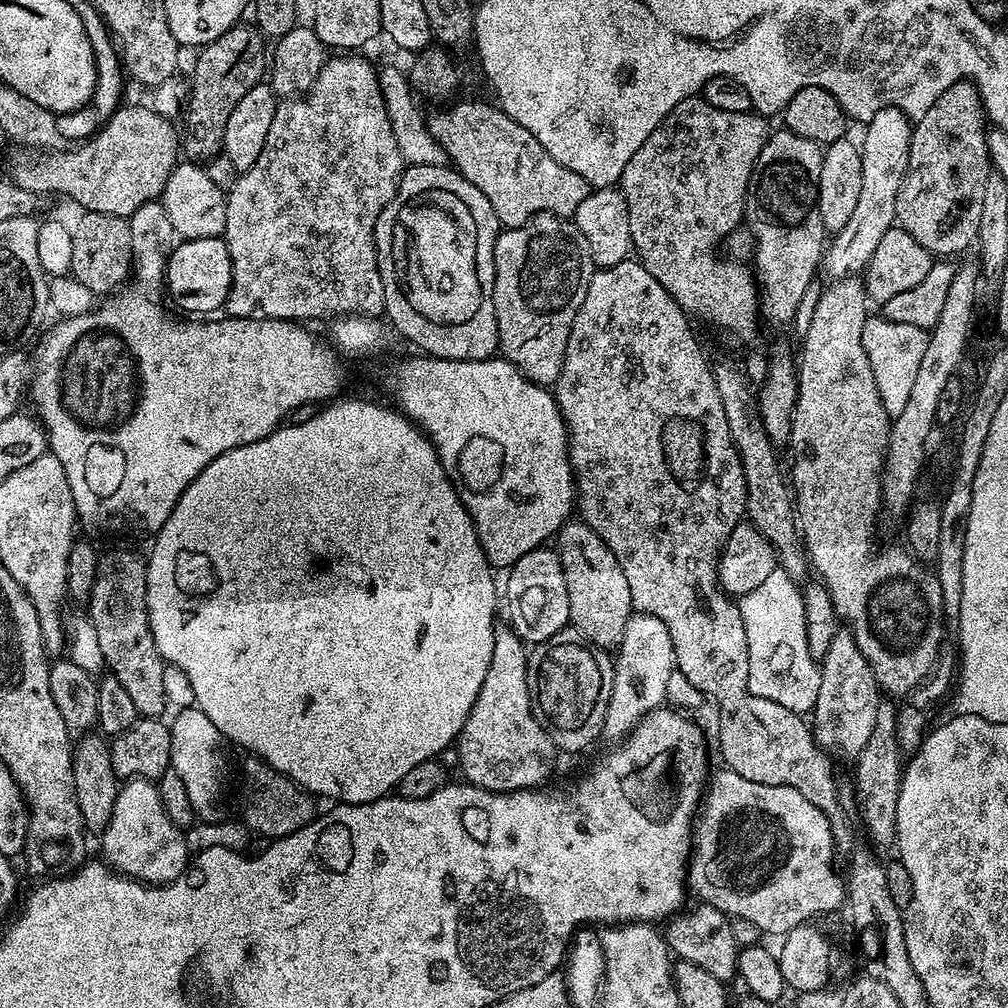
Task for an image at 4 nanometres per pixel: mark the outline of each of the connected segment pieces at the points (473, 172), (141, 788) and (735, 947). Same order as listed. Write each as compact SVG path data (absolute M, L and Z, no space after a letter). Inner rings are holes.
M464 100L453 108L444 108L427 117L428 130L433 138L442 146L448 155L448 164L460 173L466 182L478 186L482 194L486 194L486 202L494 206L494 214L500 219L504 228L517 228L533 220L535 216L549 215L565 218L575 217L578 206L582 206L582 198L586 198L590 185L582 174L574 174L574 170L566 170L562 162L550 158L546 154L546 146L526 130L526 126L518 126L514 118L510 118L495 103L483 104L480 100Z
M128 778L114 798L114 814L99 837L103 859L121 876L149 886L163 886L178 878L190 863L190 853L184 841L185 833L166 814L160 789L151 780Z
M700 902L697 905L697 908L689 907L671 917L666 924L668 929L663 929L662 935L668 941L669 949L679 959L694 962L694 966L702 966L702 970L714 974L714 978L719 980L735 981L740 967L741 947L735 942L730 918L709 904Z

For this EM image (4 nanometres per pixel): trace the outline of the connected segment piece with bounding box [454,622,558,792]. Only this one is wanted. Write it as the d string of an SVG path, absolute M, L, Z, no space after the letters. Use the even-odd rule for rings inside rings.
M497 623L494 630L494 658L490 662L490 670L486 672L486 682L482 682L482 690L478 690L478 698L454 745L460 759L459 771L464 771L463 779L467 783L491 792L520 792L524 788L539 788L556 764L557 746L532 713L532 696L528 692L529 655L529 649L520 635L507 623Z

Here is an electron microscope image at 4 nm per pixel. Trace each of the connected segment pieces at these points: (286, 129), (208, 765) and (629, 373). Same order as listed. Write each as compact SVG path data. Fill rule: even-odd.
M360 54L333 56L336 56L333 60L332 57L325 59L318 78L306 94L299 98L284 98L277 103L274 122L270 122L270 131L266 133L266 142L262 146L262 154L258 154L258 162L254 162L250 170L239 173L232 187L227 189L226 226L222 239L226 242L226 250L230 250L232 267L232 285L228 291L228 301L223 306L223 311L228 316L293 322L320 320L323 316L330 316L329 318L384 316L386 294L376 257L376 223L382 210L386 210L390 198L394 198L406 165L398 150L398 142L394 142L394 130L390 130L390 118L386 114L386 102L382 98L377 69L375 67L372 69L371 62L363 60Z
M195 706L184 708L173 720L170 720L170 765L171 771L182 778L186 786L186 794L190 798L190 806L196 811L197 817L203 823L223 821L224 813L224 767L228 760L224 757L226 741L224 735L206 718L202 709Z
M629 258L609 268L593 271L586 298L582 298L582 306L574 318L574 326L570 330L570 338L566 342L566 354L562 362L562 374L556 379L554 395L556 404L568 427L568 460L572 463L572 474L576 478L576 494L578 512L581 512L583 523L595 532L610 546L614 558L618 558L618 566L622 566L622 574L626 574L626 583L630 585L632 607L636 612L645 612L654 618L662 618L670 630L670 642L674 642L676 668L700 692L709 692L720 707L720 756L725 760L727 771L742 774L742 778L750 778L750 782L762 782L766 786L785 784L791 788L799 788L801 794L810 798L818 810L828 815L832 827L832 837L837 846L851 845L852 824L848 821L849 813L840 805L838 784L832 773L832 764L825 749L816 743L813 729L801 713L790 710L770 698L755 696L748 691L748 643L746 642L746 626L742 622L739 603L729 596L720 586L720 575L716 573L716 565L720 562L720 551L728 540L728 535L745 519L748 506L746 494L746 478L744 467L740 461L738 450L732 441L730 426L726 422L726 410L722 406L722 398L718 398L718 386L713 365L708 365L696 336L692 333L693 321L674 302L672 295L640 264L639 260Z

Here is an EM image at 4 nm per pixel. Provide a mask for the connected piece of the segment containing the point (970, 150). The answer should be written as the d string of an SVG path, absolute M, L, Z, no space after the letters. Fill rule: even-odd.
M961 80L960 83L950 86L950 90L946 90L946 94L942 94L942 98L938 98L938 102L934 102L934 106L930 106L930 110L926 110L926 114L922 114L920 120L915 121L912 129L912 137L910 138L910 158L908 159L908 169L904 175L902 186L898 190L898 202L896 203L896 224L906 230L906 234L910 234L910 238L914 238L922 246L926 246L926 250L931 252L936 258L952 258L948 256L956 256L959 252L964 252L968 247L977 243L979 234L979 223L982 217L982 200L985 197L985 187L988 173L990 171L990 157L988 154L988 132L986 131L986 113L984 110L984 101L980 99L980 89L970 80Z

